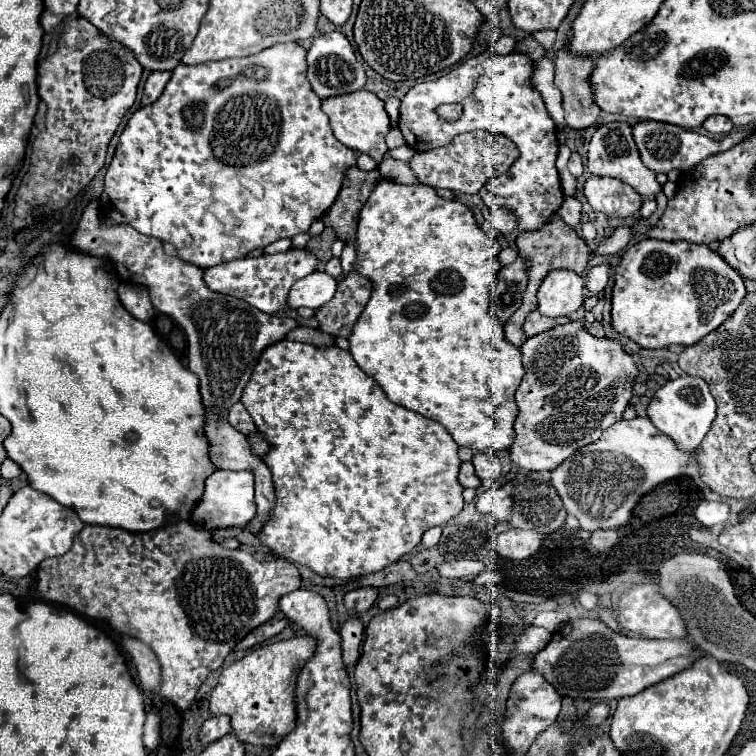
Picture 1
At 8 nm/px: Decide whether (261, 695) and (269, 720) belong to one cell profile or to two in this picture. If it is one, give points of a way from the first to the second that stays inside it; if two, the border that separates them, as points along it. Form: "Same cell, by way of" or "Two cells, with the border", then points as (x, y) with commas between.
Same cell, by way of (266, 705), (272, 709)

